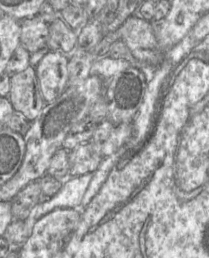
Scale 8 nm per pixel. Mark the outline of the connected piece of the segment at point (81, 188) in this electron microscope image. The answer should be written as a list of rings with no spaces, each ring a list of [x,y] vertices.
[[[93,173],[67,177],[60,190],[49,199],[42,199],[24,221],[35,223],[44,215],[59,208],[79,208],[91,182]]]

